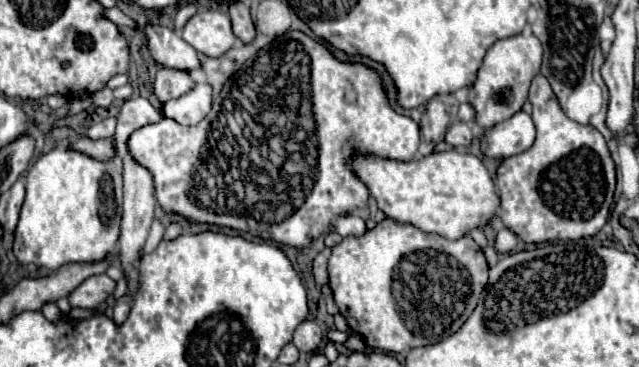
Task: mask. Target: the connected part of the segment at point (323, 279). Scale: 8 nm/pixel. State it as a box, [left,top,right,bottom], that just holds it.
[312,248,330,286]

